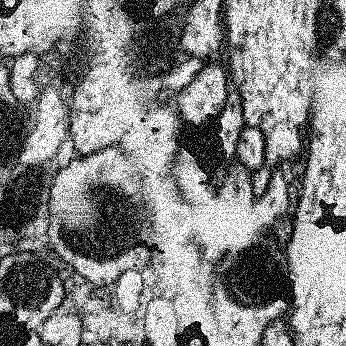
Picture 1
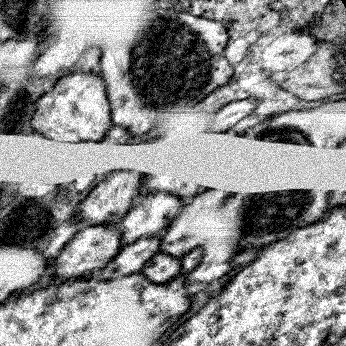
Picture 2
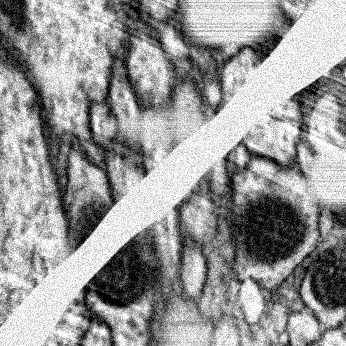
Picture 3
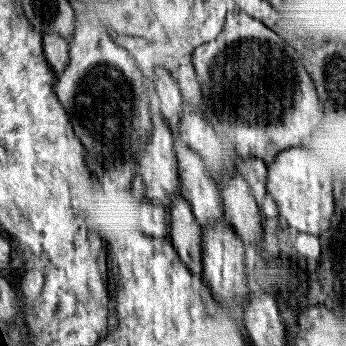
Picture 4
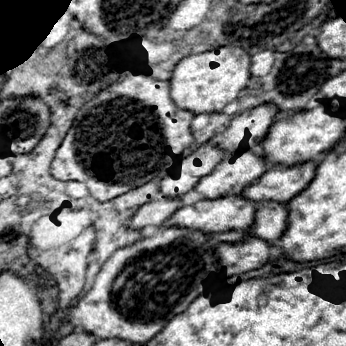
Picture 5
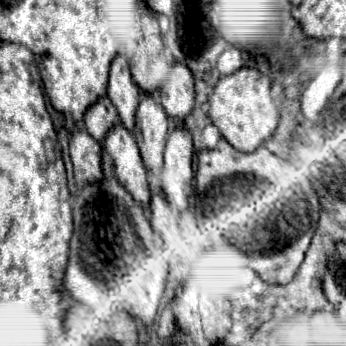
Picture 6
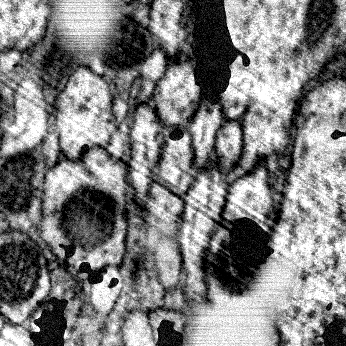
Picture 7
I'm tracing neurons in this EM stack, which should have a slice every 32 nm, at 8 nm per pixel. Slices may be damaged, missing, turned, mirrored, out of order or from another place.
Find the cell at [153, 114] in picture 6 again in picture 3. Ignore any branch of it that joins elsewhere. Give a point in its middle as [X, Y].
[157, 152]

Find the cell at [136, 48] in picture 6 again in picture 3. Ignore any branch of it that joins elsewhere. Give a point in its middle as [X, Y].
[151, 72]

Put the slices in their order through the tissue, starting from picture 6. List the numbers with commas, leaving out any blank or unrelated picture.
6, 5, 4, 2, 1, 3, 7

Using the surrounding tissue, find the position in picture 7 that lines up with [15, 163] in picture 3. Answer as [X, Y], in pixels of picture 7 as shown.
[323, 170]

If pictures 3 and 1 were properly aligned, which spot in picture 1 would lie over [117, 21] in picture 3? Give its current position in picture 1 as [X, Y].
[236, 62]

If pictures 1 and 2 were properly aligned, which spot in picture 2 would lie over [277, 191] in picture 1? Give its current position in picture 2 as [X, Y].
[211, 269]

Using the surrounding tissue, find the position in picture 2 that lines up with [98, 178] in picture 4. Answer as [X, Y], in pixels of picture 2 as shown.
[230, 268]

